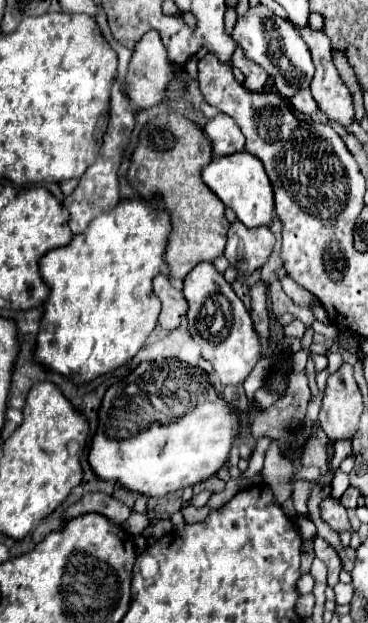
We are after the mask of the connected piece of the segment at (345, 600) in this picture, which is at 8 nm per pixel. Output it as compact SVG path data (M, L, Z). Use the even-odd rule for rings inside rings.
M338 583L334 587L334 601L336 601L336 605L348 605L350 599L352 599L352 585Z

